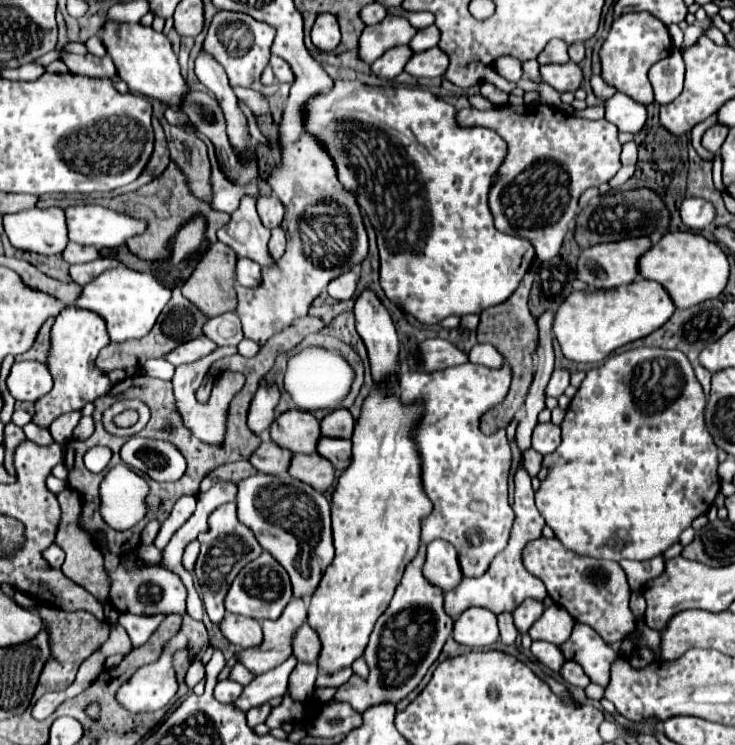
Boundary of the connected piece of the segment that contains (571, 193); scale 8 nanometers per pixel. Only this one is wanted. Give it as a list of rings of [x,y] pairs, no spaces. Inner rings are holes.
[[[533,103],[533,105],[505,105],[489,111],[479,111],[479,109],[461,109],[457,113],[457,121],[463,127],[489,127],[495,129],[505,141],[507,141],[507,157],[503,165],[499,167],[497,179],[491,185],[489,191],[489,207],[495,217],[495,227],[503,233],[509,235],[519,235],[527,241],[537,251],[537,259],[541,263],[551,261],[563,243],[565,233],[569,231],[569,225],[573,223],[577,215],[577,201],[583,191],[589,187],[599,187],[601,183],[607,183],[621,167],[619,153],[621,153],[621,143],[617,139],[617,127],[611,125],[609,121],[591,121],[591,119],[581,119],[573,115],[565,115],[559,109],[551,109],[545,103]]]

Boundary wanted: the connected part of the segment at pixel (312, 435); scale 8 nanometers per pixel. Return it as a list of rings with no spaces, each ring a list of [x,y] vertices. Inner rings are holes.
[[[289,409],[275,417],[269,427],[269,435],[277,445],[289,449],[291,453],[313,453],[321,431],[319,421],[311,413]]]

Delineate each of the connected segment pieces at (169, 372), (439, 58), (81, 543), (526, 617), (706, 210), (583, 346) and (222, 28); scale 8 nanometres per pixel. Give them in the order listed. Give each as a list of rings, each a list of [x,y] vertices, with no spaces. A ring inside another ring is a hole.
[[[153,359],[153,361],[147,361],[141,371],[143,371],[145,375],[149,375],[149,377],[171,379],[171,377],[173,377],[173,371],[175,371],[175,365],[171,365],[171,363],[165,361],[165,359]]]
[[[433,47],[433,49],[427,49],[423,53],[415,53],[407,65],[405,65],[405,73],[413,75],[413,77],[441,77],[445,73],[449,65],[449,59],[447,55],[439,49],[439,47]]]
[[[66,488],[63,492],[58,493],[57,500],[61,508],[61,521],[59,521],[59,527],[57,527],[57,535],[55,535],[55,543],[67,553],[67,559],[61,567],[61,571],[77,581],[81,587],[85,587],[91,595],[95,595],[101,603],[107,603],[109,601],[109,575],[103,567],[103,555],[101,551],[97,549],[97,545],[91,541],[91,537],[81,531],[77,527],[77,517],[81,513],[81,497],[79,497],[77,491],[73,489]]]
[[[525,599],[525,601],[513,611],[515,627],[519,629],[519,633],[529,631],[529,627],[541,617],[543,611],[545,611],[545,603],[543,603],[543,601],[537,601],[537,599]]]
[[[685,199],[681,205],[681,221],[691,231],[705,231],[715,219],[715,207],[705,199]]]
[[[637,277],[633,283],[617,289],[597,289],[593,293],[575,291],[567,295],[555,313],[553,333],[565,359],[575,363],[599,363],[613,349],[647,337],[659,329],[673,311],[675,305],[659,283]]]
[[[219,11],[213,15],[209,29],[207,29],[207,37],[203,41],[203,49],[205,53],[213,55],[213,59],[217,59],[217,63],[223,65],[227,77],[229,77],[229,85],[235,89],[237,85],[241,87],[251,87],[253,81],[257,81],[263,73],[263,69],[269,63],[271,57],[271,43],[273,43],[273,27],[255,21],[253,17],[245,15],[245,13],[237,13],[237,11]]]

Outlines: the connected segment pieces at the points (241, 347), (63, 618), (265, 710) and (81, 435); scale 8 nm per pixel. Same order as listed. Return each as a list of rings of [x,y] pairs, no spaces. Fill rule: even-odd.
[[[243,339],[243,341],[237,345],[237,351],[239,351],[239,355],[243,355],[243,357],[255,357],[257,351],[259,351],[259,345],[257,345],[255,341]]]
[[[39,605],[39,607],[37,607],[37,613],[39,613],[39,617],[43,619],[43,629],[45,629],[47,635],[49,635],[51,655],[49,655],[49,661],[45,663],[45,669],[41,671],[37,689],[35,689],[35,693],[33,693],[33,701],[37,701],[37,699],[39,699],[43,693],[47,693],[47,691],[65,689],[69,683],[73,683],[75,673],[77,673],[77,667],[79,667],[93,651],[97,651],[97,649],[105,643],[105,639],[107,639],[107,635],[109,635],[109,625],[97,621],[97,619],[95,619],[91,613],[87,613],[87,611],[63,611],[63,609],[51,607],[51,605]]]
[[[265,703],[265,705],[259,705],[259,707],[253,707],[253,709],[249,709],[249,711],[247,711],[247,725],[249,725],[249,727],[255,727],[255,725],[263,723],[263,721],[267,719],[269,711],[271,711],[271,705],[269,705],[269,703]]]
[[[83,417],[79,421],[79,425],[75,427],[75,431],[73,431],[73,437],[75,439],[87,439],[91,435],[93,435],[93,419],[91,417]]]

